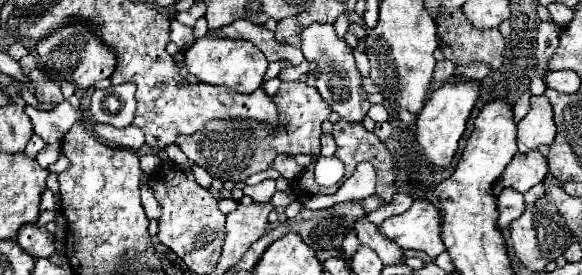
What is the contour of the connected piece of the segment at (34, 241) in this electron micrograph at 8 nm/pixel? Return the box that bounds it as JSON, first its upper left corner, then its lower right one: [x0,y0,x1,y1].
[17,225,55,257]

